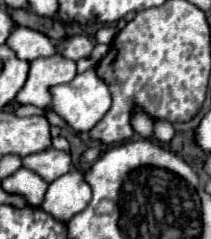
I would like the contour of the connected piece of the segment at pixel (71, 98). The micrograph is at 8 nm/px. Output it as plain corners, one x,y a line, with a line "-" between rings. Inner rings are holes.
95,70
77,74
73,82
51,88
53,110
77,132
89,132
111,108
111,92

